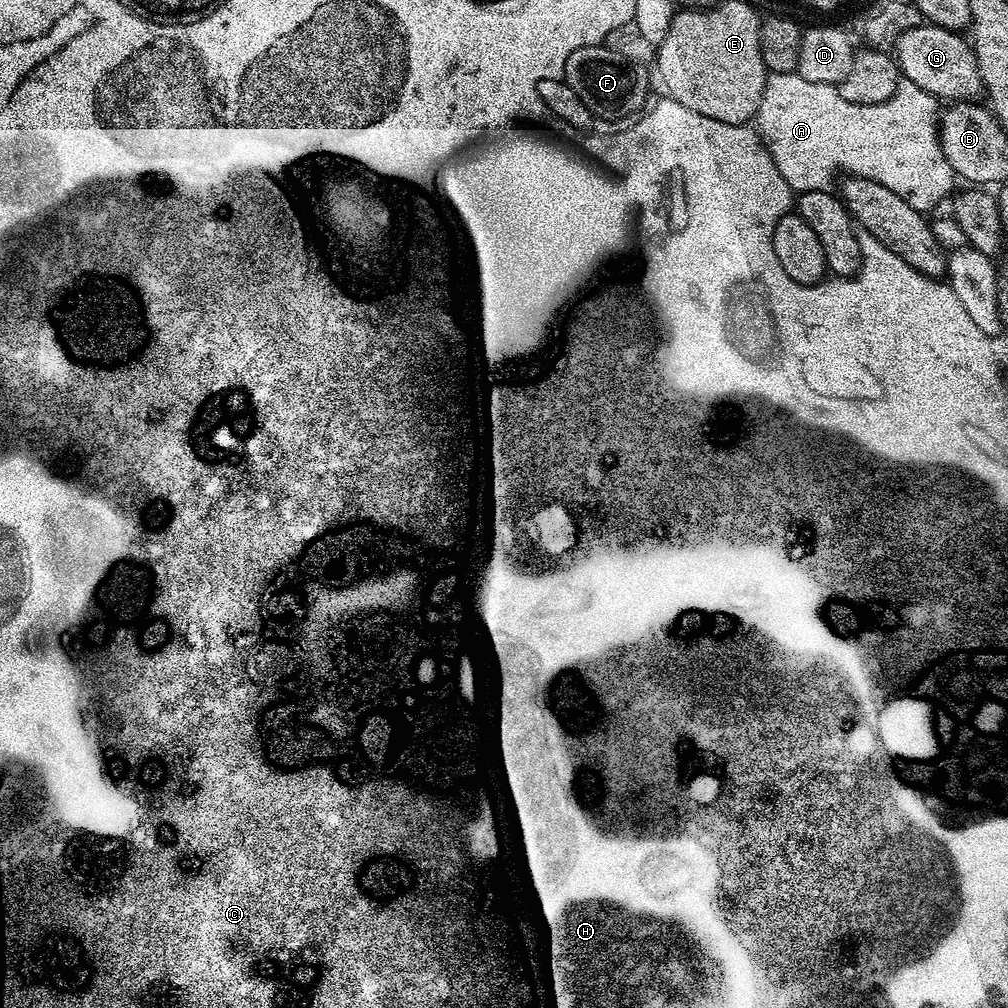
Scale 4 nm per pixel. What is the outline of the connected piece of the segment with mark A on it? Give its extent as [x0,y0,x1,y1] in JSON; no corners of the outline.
[754,71,956,214]

